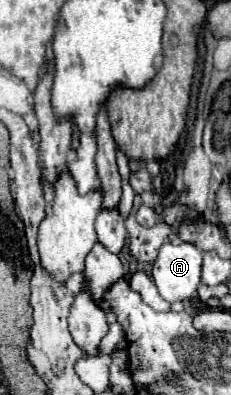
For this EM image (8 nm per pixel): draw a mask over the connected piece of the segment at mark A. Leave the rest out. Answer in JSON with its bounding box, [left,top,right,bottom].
[152,243,202,303]

